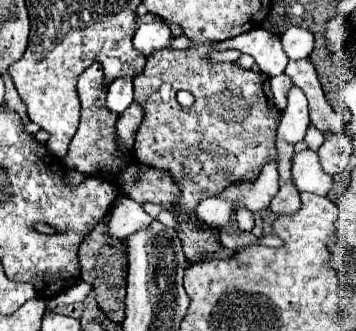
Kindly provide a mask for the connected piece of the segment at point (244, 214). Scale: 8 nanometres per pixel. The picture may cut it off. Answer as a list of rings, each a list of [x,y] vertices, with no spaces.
[[[239,207],[239,209],[235,211],[235,215],[237,215],[237,225],[239,225],[241,231],[251,231],[251,229],[253,229],[255,217],[253,217],[253,213],[251,213],[249,209]]]

